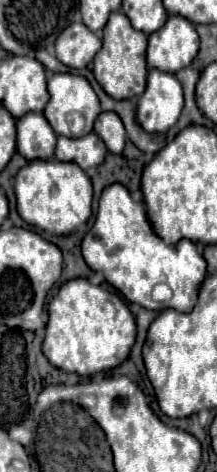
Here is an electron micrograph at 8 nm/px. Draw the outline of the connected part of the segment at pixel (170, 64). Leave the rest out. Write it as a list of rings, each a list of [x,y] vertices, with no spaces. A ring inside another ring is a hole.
[[[169,16],[165,26],[149,34],[147,66],[163,72],[179,72],[191,66],[199,52],[199,36],[193,24],[181,16]]]

